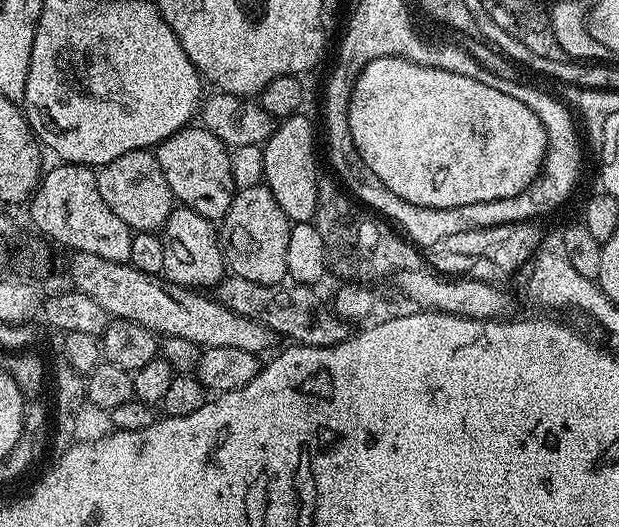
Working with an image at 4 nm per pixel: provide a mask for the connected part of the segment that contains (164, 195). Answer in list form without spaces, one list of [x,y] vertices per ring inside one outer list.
[[[153,149],[137,150],[128,152],[116,160],[112,160],[108,165],[101,167],[96,174],[100,196],[104,196],[104,204],[112,208],[112,213],[120,216],[124,224],[128,224],[135,232],[158,232],[166,221],[171,221],[176,210],[176,199],[172,188],[168,188],[168,179],[164,177],[164,168],[160,168],[160,160]]]

